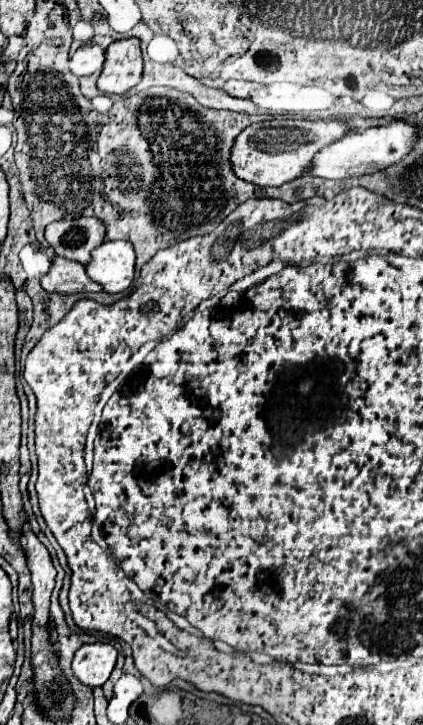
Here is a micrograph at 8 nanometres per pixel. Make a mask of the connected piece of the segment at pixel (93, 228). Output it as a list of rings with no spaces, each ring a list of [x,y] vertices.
[[[87,216],[77,220],[59,220],[47,226],[45,238],[55,248],[57,256],[87,264],[91,250],[105,242],[105,224],[99,218]]]

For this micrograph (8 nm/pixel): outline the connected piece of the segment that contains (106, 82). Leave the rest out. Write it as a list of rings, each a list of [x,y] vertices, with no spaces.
[[[139,38],[115,40],[105,50],[103,72],[97,88],[105,94],[125,94],[143,78],[143,54]]]

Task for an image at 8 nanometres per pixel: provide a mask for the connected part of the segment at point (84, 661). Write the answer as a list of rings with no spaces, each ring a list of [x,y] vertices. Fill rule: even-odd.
[[[103,642],[85,644],[75,652],[73,674],[81,684],[89,688],[103,686],[115,662],[117,662],[117,650],[111,644]]]

